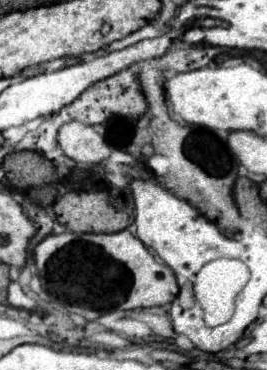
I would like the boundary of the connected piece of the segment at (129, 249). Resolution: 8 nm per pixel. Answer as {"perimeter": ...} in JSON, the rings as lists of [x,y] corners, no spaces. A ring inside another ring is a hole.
{"perimeter":[[[129,230],[115,234],[51,234],[35,248],[35,264],[43,290],[61,302],[93,308],[99,312],[163,306],[177,298],[175,274],[157,262],[147,246]]]}

